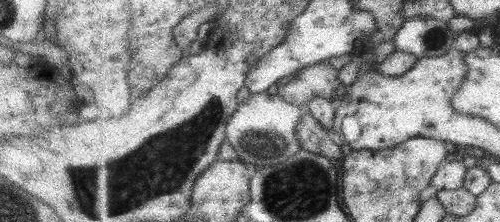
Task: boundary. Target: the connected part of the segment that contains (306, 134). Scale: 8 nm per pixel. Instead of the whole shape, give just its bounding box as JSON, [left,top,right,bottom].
[297,110,348,159]

